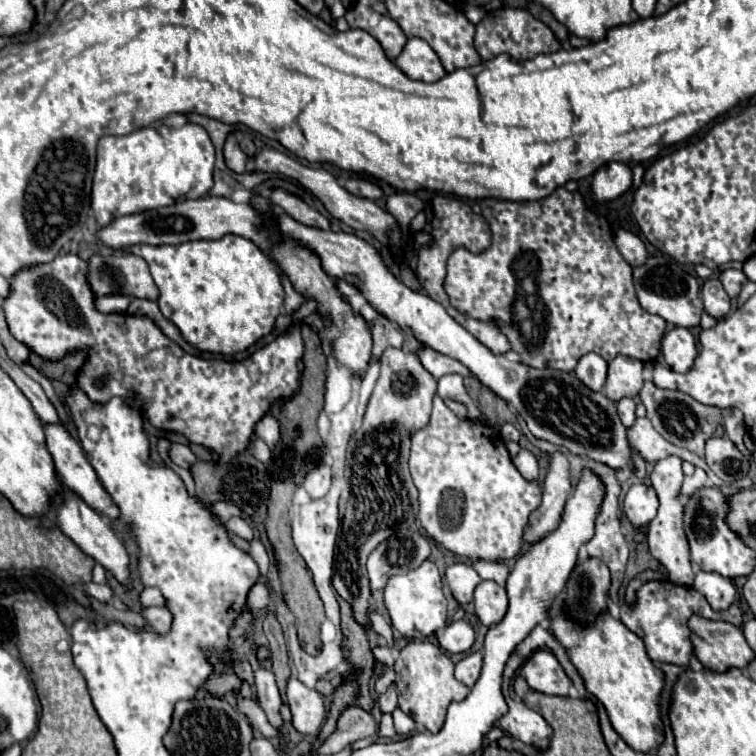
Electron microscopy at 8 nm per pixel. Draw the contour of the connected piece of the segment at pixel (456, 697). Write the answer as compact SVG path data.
M409 641L401 649L393 669L397 673L399 707L417 723L425 725L431 733L437 733L443 727L449 703L463 701L469 693L469 687L453 677L451 659L441 651L439 645L433 645L429 641Z

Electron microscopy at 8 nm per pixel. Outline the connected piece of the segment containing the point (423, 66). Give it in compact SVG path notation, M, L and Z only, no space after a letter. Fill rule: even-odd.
M411 37L401 51L401 55L395 59L395 65L411 79L417 81L439 81L447 71L443 69L437 53L427 45L427 41L419 37Z

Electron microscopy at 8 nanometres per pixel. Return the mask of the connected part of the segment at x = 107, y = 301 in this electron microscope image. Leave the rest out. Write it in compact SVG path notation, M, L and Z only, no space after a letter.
M107 295L95 301L99 313L123 313L129 305L129 297L125 295Z

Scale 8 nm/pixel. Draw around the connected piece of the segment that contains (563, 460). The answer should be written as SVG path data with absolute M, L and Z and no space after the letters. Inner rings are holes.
M561 451L547 455L547 475L543 479L543 503L529 517L529 525L525 529L525 541L535 543L543 539L549 531L553 531L563 513L563 505L571 491L569 479L569 461Z

